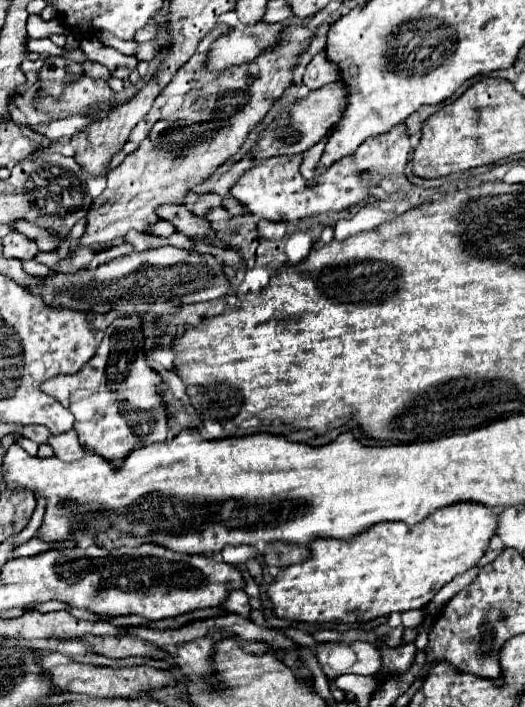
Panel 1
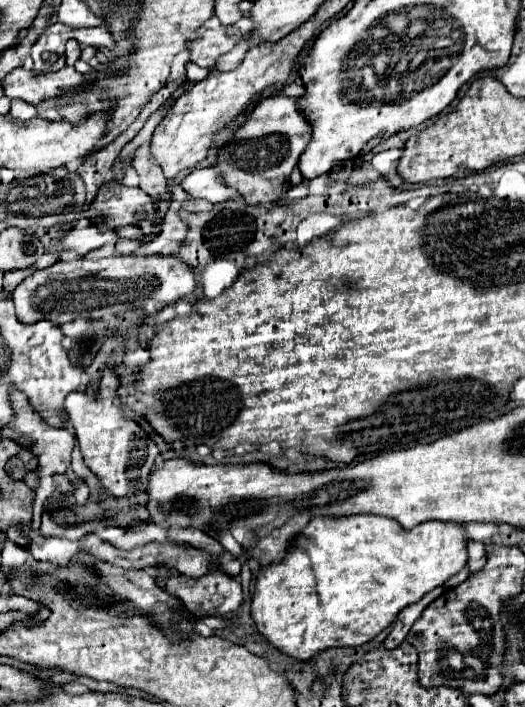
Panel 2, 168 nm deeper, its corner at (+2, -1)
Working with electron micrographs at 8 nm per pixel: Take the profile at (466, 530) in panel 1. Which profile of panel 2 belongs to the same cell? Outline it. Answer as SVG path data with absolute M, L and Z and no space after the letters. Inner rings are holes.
M313 518L307 528L293 540L293 546L289 546L285 558L281 562L273 562L273 566L267 566L265 570L259 572L257 582L255 582L255 592L251 598L251 618L257 624L259 634L269 640L279 652L295 658L295 660L309 660L315 654L327 650L327 648L345 648L345 646L361 646L371 642L379 632L383 632L395 616L409 604L419 602L427 592L431 592L437 586L443 586L455 572L459 572L467 564L467 542L463 538L463 526L449 524L449 522L425 522L415 526L413 530L405 530L395 522L393 518Z

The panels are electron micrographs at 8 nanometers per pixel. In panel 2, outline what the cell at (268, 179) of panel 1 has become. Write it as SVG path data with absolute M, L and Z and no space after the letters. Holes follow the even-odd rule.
M195 168L185 180L181 180L181 188L191 194L193 198L207 200L207 202L225 202L231 200L237 192L225 184L221 184L217 168Z

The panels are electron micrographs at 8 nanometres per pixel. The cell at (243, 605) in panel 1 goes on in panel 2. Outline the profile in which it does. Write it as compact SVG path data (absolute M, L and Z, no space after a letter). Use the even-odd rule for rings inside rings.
M219 570L201 578L165 578L165 582L157 582L157 586L167 594L177 596L193 614L201 618L235 612L243 600L241 584Z

